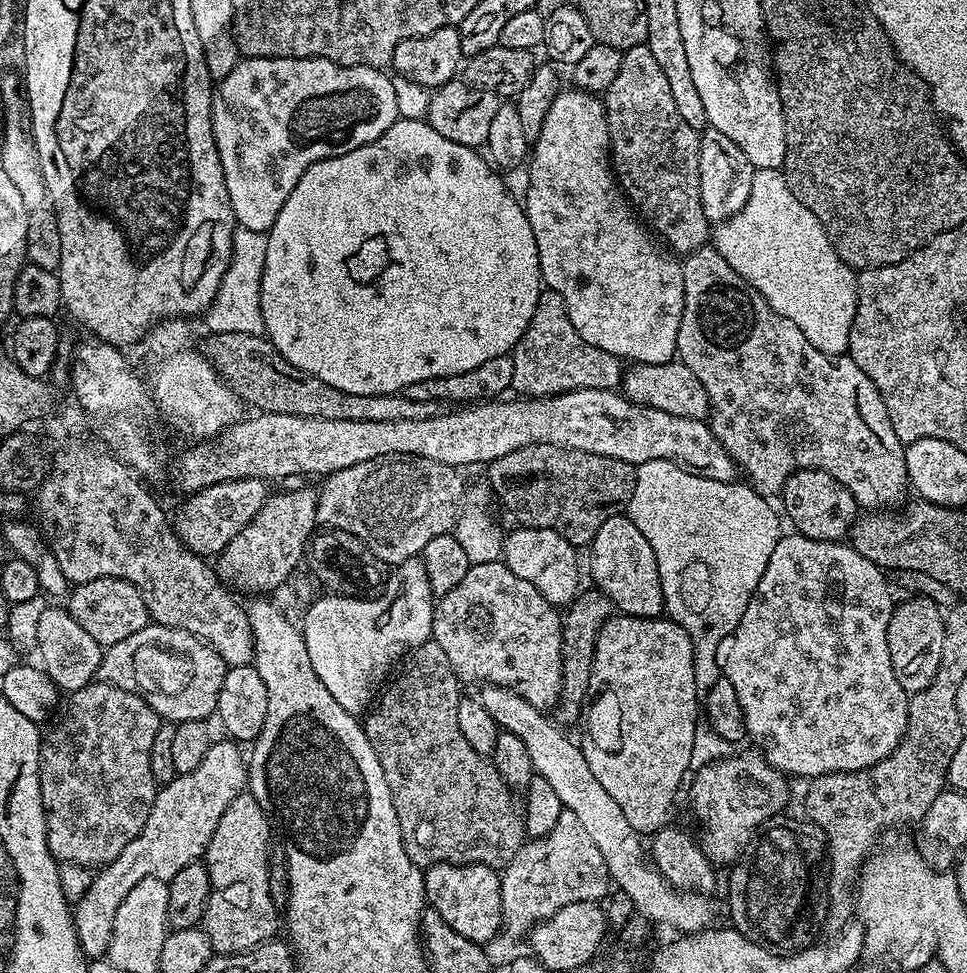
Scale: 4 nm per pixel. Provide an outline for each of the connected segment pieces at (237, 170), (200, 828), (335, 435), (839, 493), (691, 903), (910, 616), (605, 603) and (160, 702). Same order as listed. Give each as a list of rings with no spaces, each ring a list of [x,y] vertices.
[[[253,56],[237,60],[234,70],[226,74],[215,85],[212,94],[212,133],[218,146],[218,158],[222,162],[222,178],[226,178],[226,194],[230,196],[230,206],[234,210],[234,218],[239,227],[267,233],[274,226],[274,218],[278,218],[278,210],[286,206],[286,198],[290,198],[290,190],[298,186],[298,178],[306,174],[314,162],[322,162],[326,158],[334,158],[338,154],[346,154],[358,146],[366,146],[374,142],[391,124],[398,119],[398,102],[394,98],[394,86],[391,79],[378,68],[354,66],[347,68],[329,60],[291,60],[290,58],[262,58]]]
[[[223,739],[212,743],[210,750],[206,750],[206,758],[202,758],[202,763],[190,770],[190,774],[177,775],[157,791],[154,806],[150,806],[150,818],[146,818],[146,826],[142,826],[138,838],[134,838],[118,858],[103,865],[93,875],[92,885],[74,904],[72,925],[76,927],[76,937],[85,957],[107,957],[114,914],[118,914],[122,898],[126,898],[142,878],[158,878],[167,882],[182,870],[182,866],[197,863],[208,848],[214,826],[218,826],[218,818],[226,814],[226,806],[230,806],[230,802],[247,789],[245,753],[244,756],[240,753],[239,743]]]
[[[574,390],[564,392],[561,396],[512,399],[516,400],[505,399],[503,402],[460,406],[455,410],[441,411],[440,415],[434,418],[402,422],[330,422],[326,418],[317,416],[295,416],[273,412],[252,414],[249,420],[247,418],[237,420],[232,427],[224,429],[215,438],[193,443],[191,445],[193,448],[181,458],[180,465],[176,468],[176,480],[180,483],[184,494],[191,494],[199,492],[201,488],[209,488],[212,484],[242,478],[258,478],[265,482],[300,475],[323,478],[329,476],[331,472],[346,470],[346,466],[354,466],[358,462],[370,462],[370,458],[398,454],[430,458],[460,470],[463,469],[463,464],[487,466],[492,461],[502,458],[502,454],[510,454],[522,446],[557,444],[563,448],[577,448],[590,454],[622,458],[622,462],[633,466],[651,460],[669,460],[690,474],[698,474],[714,482],[737,483],[738,469],[735,462],[730,458],[730,454],[726,454],[722,442],[718,442],[711,427],[703,420],[678,418],[674,414],[666,414],[666,410],[646,408],[616,390],[610,392]]]
[[[813,468],[798,470],[784,484],[782,497],[784,496],[783,515],[792,519],[792,524],[797,533],[806,538],[815,540],[843,541],[849,535],[852,524],[858,515],[858,505],[850,490],[838,482],[830,474]]]
[[[485,684],[479,689],[478,698],[501,730],[515,734],[525,744],[530,762],[534,762],[536,775],[550,782],[558,798],[562,798],[564,811],[581,820],[594,846],[598,846],[598,851],[602,853],[609,881],[624,892],[630,902],[634,902],[637,913],[653,925],[665,924],[666,927],[673,928],[673,933],[676,934],[705,931],[712,920],[712,904],[708,901],[711,899],[695,892],[679,892],[649,863],[645,845],[644,848],[640,845],[641,833],[636,832],[630,822],[626,822],[622,806],[618,806],[618,802],[614,802],[614,798],[610,798],[610,794],[606,794],[604,787],[598,783],[598,778],[594,778],[590,762],[586,762],[584,749],[579,743],[572,741],[571,744],[564,737],[563,727],[557,726],[549,717],[548,721],[541,709],[530,706],[530,702],[526,702],[526,698],[518,695],[514,688]]]
[[[914,596],[893,609],[890,624],[887,626],[887,645],[890,649],[894,676],[904,692],[924,690],[933,681],[942,658],[942,645],[945,638],[944,616],[939,605],[925,596]]]
[[[595,586],[585,587],[576,593],[572,603],[563,609],[562,626],[562,686],[554,709],[557,725],[569,726],[581,719],[590,686],[590,670],[594,666],[594,646],[598,642],[598,630],[614,614],[607,594]]]
[[[150,622],[121,642],[107,645],[101,653],[96,677],[99,683],[137,693],[163,721],[177,724],[205,721],[215,715],[218,690],[227,669],[222,657],[198,637]]]

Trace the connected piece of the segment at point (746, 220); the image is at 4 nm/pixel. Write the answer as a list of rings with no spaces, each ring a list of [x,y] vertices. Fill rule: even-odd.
[[[762,168],[754,172],[746,204],[715,229],[714,247],[746,282],[750,282],[750,286],[754,286],[754,290],[758,290],[758,294],[762,294],[762,298],[766,298],[766,302],[770,302],[776,313],[799,326],[802,334],[810,338],[811,345],[833,358],[845,355],[856,313],[857,273],[845,260],[838,258],[820,219],[794,198],[783,171]]]

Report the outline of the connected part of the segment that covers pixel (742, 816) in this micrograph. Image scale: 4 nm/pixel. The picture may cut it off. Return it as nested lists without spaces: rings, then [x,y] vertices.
[[[755,755],[726,756],[691,777],[692,789],[688,796],[692,799],[692,812],[700,823],[698,843],[713,865],[728,866],[739,860],[740,853],[751,844],[760,827],[787,809],[784,807],[788,804],[789,781],[784,773],[767,764],[763,755]]]

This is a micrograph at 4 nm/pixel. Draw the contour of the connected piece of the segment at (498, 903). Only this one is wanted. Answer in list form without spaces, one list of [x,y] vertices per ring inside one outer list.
[[[432,864],[423,869],[424,894],[427,903],[446,922],[446,926],[454,926],[462,938],[470,938],[470,942],[487,945],[496,935],[501,935],[502,894],[500,893],[501,873],[485,864]]]

